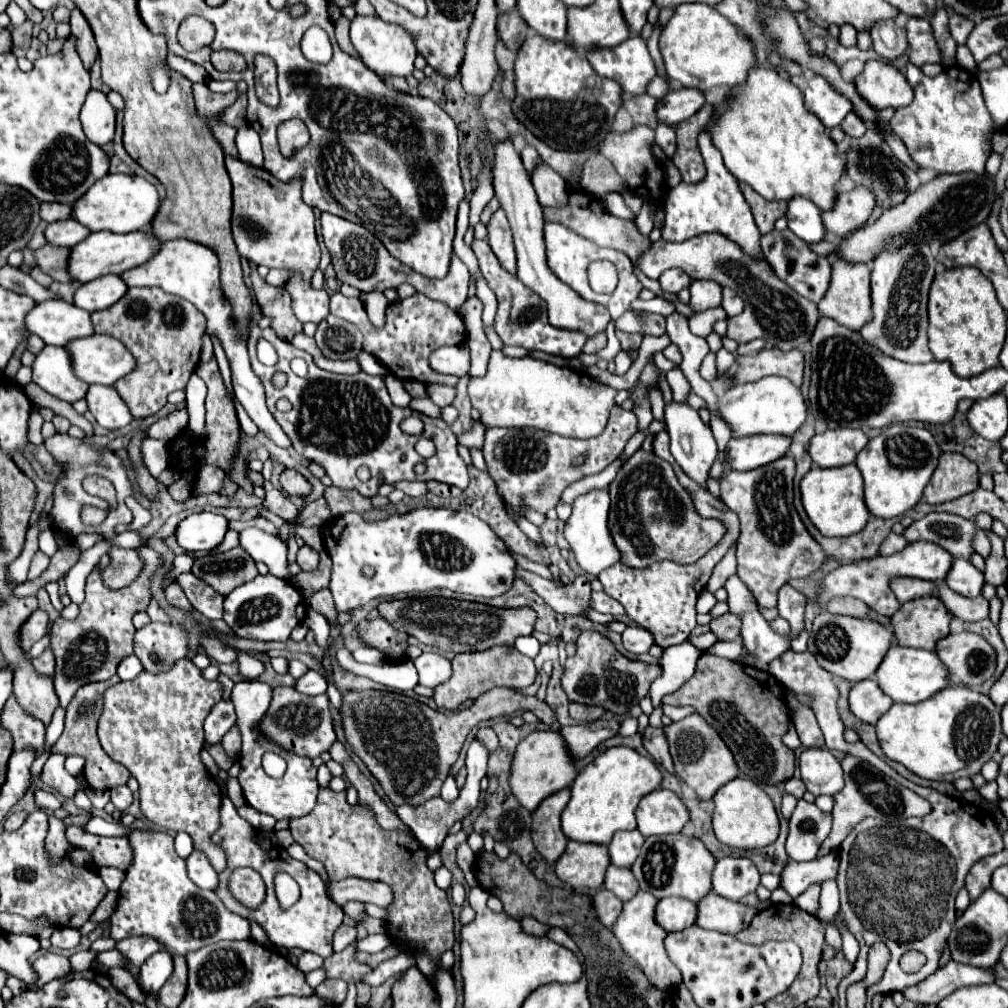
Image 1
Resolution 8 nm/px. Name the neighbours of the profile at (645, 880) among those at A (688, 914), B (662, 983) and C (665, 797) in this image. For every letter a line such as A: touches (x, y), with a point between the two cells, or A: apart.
A: touches (679, 898)
B: touches (650, 893)
C: touches (662, 834)

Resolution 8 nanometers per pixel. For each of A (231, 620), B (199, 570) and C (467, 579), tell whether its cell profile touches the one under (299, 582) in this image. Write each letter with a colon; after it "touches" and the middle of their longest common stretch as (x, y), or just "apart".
A: touches (297, 590)
B: apart
C: touches (331, 566)

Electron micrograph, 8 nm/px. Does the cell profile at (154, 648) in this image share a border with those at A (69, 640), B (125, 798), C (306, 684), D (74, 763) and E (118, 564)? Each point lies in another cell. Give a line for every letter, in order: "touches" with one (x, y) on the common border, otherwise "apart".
A: touches (133, 642)
B: apart
C: apart
D: apart
E: apart

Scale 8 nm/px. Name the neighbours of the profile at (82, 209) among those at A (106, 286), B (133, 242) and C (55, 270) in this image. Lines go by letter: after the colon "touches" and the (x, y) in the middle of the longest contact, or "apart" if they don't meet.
A: apart
B: touches (119, 233)
C: apart

